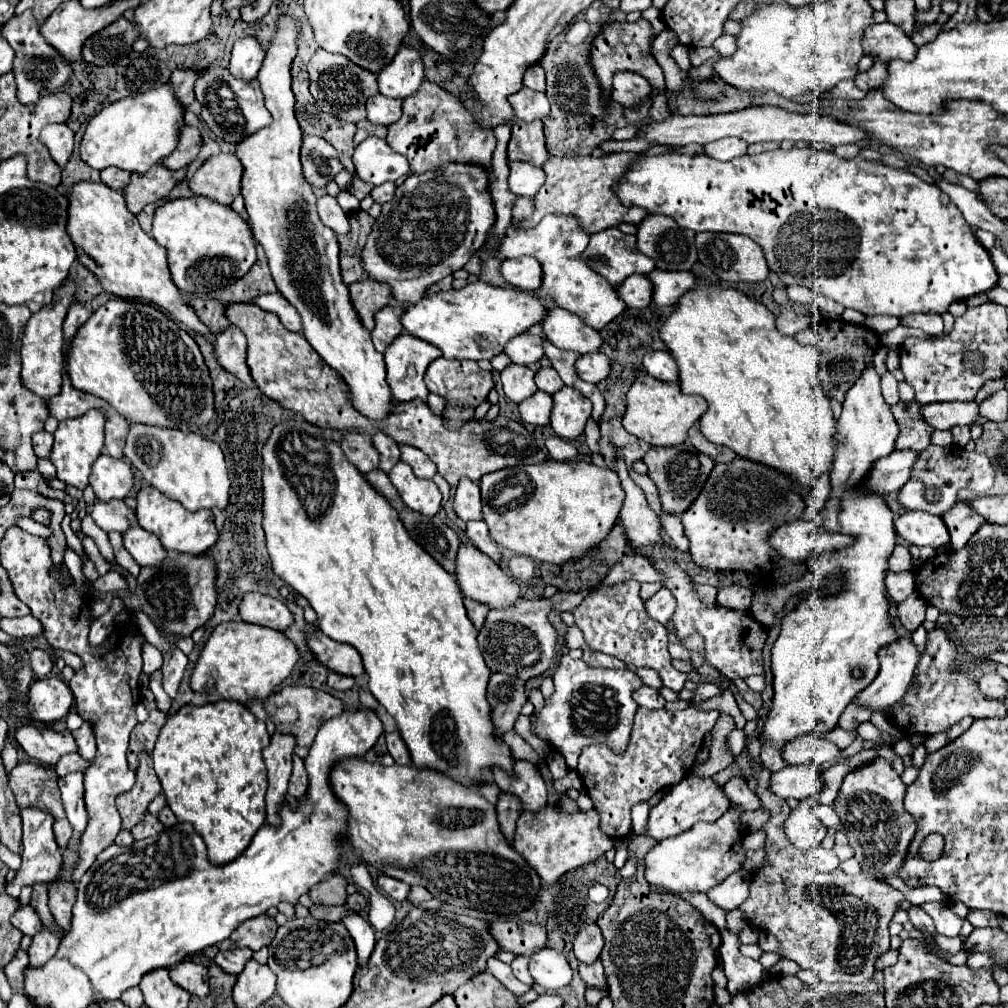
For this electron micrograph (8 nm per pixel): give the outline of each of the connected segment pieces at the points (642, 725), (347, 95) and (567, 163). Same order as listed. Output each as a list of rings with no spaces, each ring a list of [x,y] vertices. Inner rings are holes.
[[[693,706],[685,710],[645,710],[639,708],[631,732],[631,742],[623,756],[613,754],[607,746],[587,746],[579,756],[577,772],[583,780],[585,792],[593,800],[593,808],[601,820],[601,832],[615,840],[631,834],[631,808],[649,800],[665,786],[677,784],[693,768],[695,756],[703,746],[705,732],[713,730],[719,712],[701,712]]]
[[[317,50],[309,62],[311,76],[311,94],[317,100],[317,106],[325,112],[335,114],[345,122],[359,122],[365,118],[365,100],[379,94],[377,76],[373,72],[365,72],[349,58],[341,54],[331,54],[325,50]]]
[[[613,152],[605,156],[551,156],[543,164],[543,172],[547,176],[545,184],[533,198],[533,214],[521,220],[521,228],[533,228],[547,214],[565,214],[575,216],[581,228],[589,234],[619,226],[623,222],[639,224],[647,212],[643,208],[627,208],[621,206],[619,198],[613,192],[613,184],[621,178],[627,166],[633,162],[633,152]]]

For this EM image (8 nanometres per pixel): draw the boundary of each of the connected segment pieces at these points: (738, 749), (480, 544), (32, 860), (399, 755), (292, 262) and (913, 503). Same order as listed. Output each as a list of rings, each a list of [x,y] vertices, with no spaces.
[[[733,730],[727,736],[727,748],[729,748],[731,756],[737,758],[743,752],[743,748],[745,748],[745,732],[743,730]]]
[[[479,520],[479,522],[469,522],[465,534],[467,534],[467,538],[469,538],[483,554],[487,554],[495,564],[501,566],[501,550],[499,550],[499,546],[489,538],[489,530],[487,530],[487,524],[485,524],[483,520]]]
[[[23,808],[21,820],[23,820],[23,852],[21,852],[23,864],[15,880],[7,884],[7,892],[13,898],[19,896],[21,886],[31,886],[35,882],[49,884],[51,880],[57,878],[57,872],[61,872],[61,848],[57,846],[53,836],[53,822],[55,822],[53,814],[39,808]]]
[[[395,730],[395,732],[385,734],[385,740],[387,740],[387,750],[389,750],[389,754],[393,756],[393,760],[395,760],[397,764],[409,766],[409,764],[411,764],[411,756],[409,756],[409,750],[405,748],[399,732]]]
[[[281,14],[275,22],[275,36],[267,48],[267,56],[259,70],[265,108],[271,112],[271,124],[247,136],[237,144],[235,156],[243,166],[241,194],[253,228],[255,240],[263,246],[273,280],[279,292],[299,312],[305,326],[305,338],[315,352],[345,380],[349,400],[367,418],[383,420],[391,412],[393,396],[385,382],[383,354],[373,348],[369,330],[361,326],[357,312],[349,300],[347,286],[339,272],[339,244],[335,232],[327,228],[317,214],[317,198],[311,184],[305,182],[299,150],[301,128],[295,118],[295,96],[291,90],[291,62],[297,56],[297,38],[301,22],[291,14]]]
[[[929,446],[921,456],[917,458],[909,484],[905,484],[899,492],[899,504],[905,510],[923,510],[931,514],[943,514],[947,512],[957,498],[957,492],[961,488],[969,488],[975,494],[985,494],[993,486],[993,466],[991,460],[985,454],[979,452],[967,452],[965,448],[953,446]]]

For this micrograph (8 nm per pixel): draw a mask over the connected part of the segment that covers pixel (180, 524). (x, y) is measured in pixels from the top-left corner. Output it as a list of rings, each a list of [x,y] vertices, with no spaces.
[[[141,486],[137,492],[137,506],[135,506],[137,522],[143,530],[155,534],[165,550],[177,550],[177,552],[189,552],[189,554],[205,554],[219,538],[219,530],[215,528],[211,510],[201,512],[189,512],[179,502],[169,500],[157,488],[153,486]]]

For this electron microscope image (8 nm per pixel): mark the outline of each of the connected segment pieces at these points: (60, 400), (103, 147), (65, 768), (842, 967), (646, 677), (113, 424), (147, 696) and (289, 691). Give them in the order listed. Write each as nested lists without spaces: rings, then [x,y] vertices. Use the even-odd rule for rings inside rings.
[[[63,374],[63,388],[59,396],[53,396],[53,400],[49,400],[47,404],[51,416],[55,416],[57,420],[67,420],[67,418],[77,418],[83,416],[87,410],[101,410],[105,416],[109,412],[109,404],[105,404],[105,400],[93,396],[93,394],[85,394],[77,388],[71,386],[71,380],[67,374]]]
[[[163,84],[135,98],[129,96],[113,102],[87,124],[79,146],[81,160],[95,170],[115,166],[127,172],[147,172],[175,150],[183,126],[183,114],[185,110],[175,100],[173,88],[169,84]]]
[[[71,752],[69,756],[61,756],[61,760],[55,764],[55,772],[57,772],[59,776],[65,776],[65,774],[75,772],[75,770],[85,772],[89,766],[91,766],[91,762],[85,762],[85,760],[81,760],[79,754]]]
[[[751,758],[749,764],[751,776],[757,780],[755,794],[761,798],[761,808],[769,810],[769,820],[761,828],[767,834],[765,864],[753,874],[749,898],[739,906],[741,912],[753,928],[765,930],[779,940],[777,954],[781,958],[813,970],[819,980],[853,984],[869,980],[875,972],[875,960],[889,950],[887,926],[903,894],[869,874],[847,876],[841,868],[825,874],[807,866],[805,854],[785,838],[783,824],[791,808],[767,790],[771,770],[757,766]]]
[[[641,668],[641,670],[637,670],[637,674],[641,676],[641,680],[643,680],[645,686],[651,686],[651,688],[655,688],[655,690],[661,690],[661,688],[663,688],[661,676],[657,676],[657,672],[653,672],[653,670],[649,670],[649,668]]]
[[[113,410],[105,422],[105,452],[109,456],[123,458],[123,446],[125,446],[127,430],[129,430],[129,422]]]
[[[141,674],[141,702],[145,704],[147,712],[149,712],[149,718],[141,724],[137,724],[131,732],[131,742],[129,742],[129,766],[133,768],[133,772],[137,770],[137,764],[139,764],[139,754],[147,752],[151,754],[153,750],[153,744],[157,740],[157,734],[161,730],[161,726],[165,724],[167,720],[167,714],[161,714],[161,710],[157,710],[157,704],[155,704],[155,698],[153,694],[149,692],[147,688],[147,674]]]
[[[295,684],[283,686],[277,694],[271,694],[269,698],[265,698],[263,704],[265,704],[265,710],[267,710],[269,718],[277,724],[277,730],[281,734],[295,736],[297,746],[295,746],[293,752],[299,758],[303,758],[303,760],[307,758],[307,752],[309,752],[309,748],[311,748],[313,740],[315,740],[315,734],[317,734],[319,726],[325,720],[329,720],[329,718],[333,718],[333,716],[337,716],[337,714],[343,712],[343,702],[337,700],[337,698],[333,698],[331,694],[327,694],[323,690],[307,688],[307,686],[295,686]],[[281,692],[285,692],[283,694],[283,700],[281,700]]]

